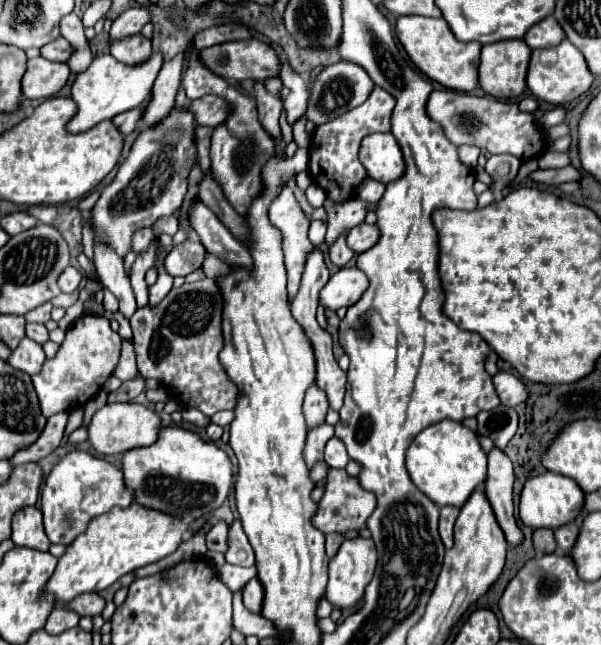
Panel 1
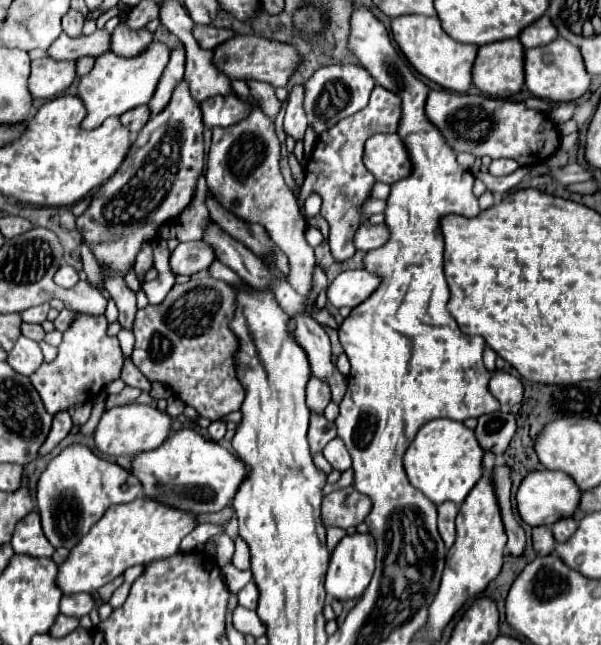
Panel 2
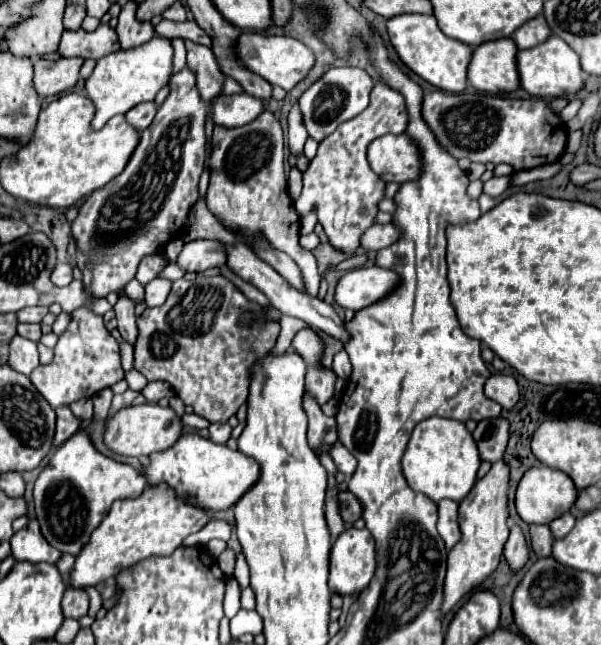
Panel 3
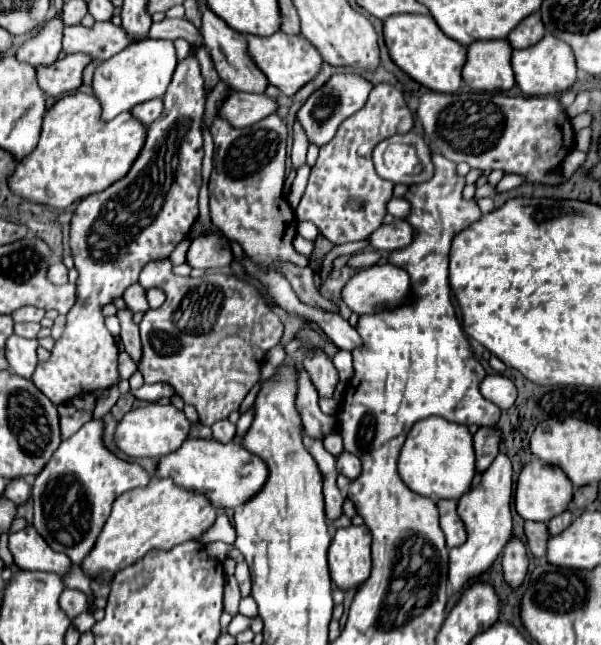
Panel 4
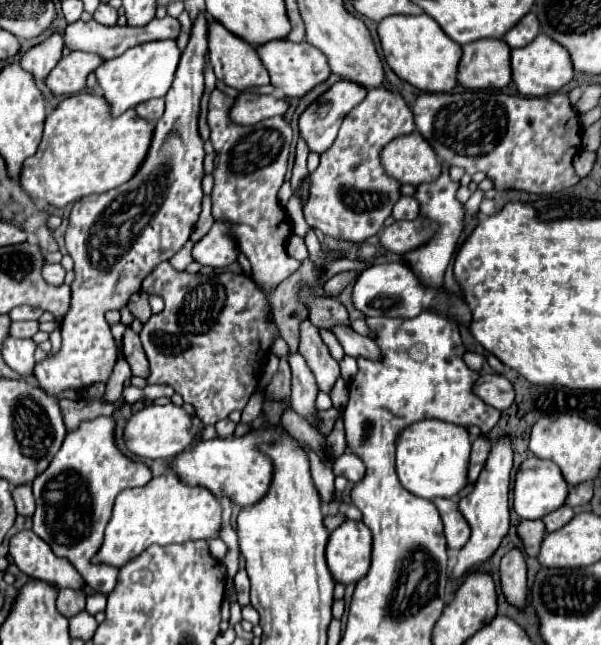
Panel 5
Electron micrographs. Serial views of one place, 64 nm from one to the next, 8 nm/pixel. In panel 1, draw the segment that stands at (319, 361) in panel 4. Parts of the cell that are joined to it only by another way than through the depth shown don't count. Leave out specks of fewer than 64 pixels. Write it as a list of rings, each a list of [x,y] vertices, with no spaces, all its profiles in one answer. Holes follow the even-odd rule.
[[[316,384],[308,388],[302,410],[304,410],[308,430],[316,428],[316,424],[324,424],[328,414],[328,400],[326,400],[326,394]]]

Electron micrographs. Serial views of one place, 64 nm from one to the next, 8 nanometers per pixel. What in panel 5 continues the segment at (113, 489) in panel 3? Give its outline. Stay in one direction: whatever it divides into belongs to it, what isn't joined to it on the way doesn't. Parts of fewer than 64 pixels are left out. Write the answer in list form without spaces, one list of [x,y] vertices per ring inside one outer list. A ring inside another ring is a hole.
[[[98,416],[86,420],[78,430],[68,432],[62,448],[44,470],[32,482],[36,512],[34,532],[52,548],[56,556],[68,558],[82,574],[84,582],[102,594],[110,594],[116,586],[118,570],[112,566],[94,566],[90,558],[98,552],[104,536],[104,528],[110,520],[116,496],[134,486],[144,486],[152,478],[146,464],[136,462],[120,454],[114,444],[114,420],[110,416]]]

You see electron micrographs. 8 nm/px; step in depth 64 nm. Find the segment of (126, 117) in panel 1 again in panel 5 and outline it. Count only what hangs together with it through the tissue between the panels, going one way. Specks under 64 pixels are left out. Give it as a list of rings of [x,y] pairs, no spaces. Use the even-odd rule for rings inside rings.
[[[156,98],[156,100],[148,100],[144,104],[138,104],[136,114],[148,122],[156,122],[164,114],[164,98]]]

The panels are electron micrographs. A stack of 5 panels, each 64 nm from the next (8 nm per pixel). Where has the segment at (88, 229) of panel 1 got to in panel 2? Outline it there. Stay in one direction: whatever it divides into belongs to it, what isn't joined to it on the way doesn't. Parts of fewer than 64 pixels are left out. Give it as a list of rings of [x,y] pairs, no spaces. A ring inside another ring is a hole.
[[[82,243],[80,249],[83,271],[87,276],[87,281],[94,287],[98,288],[106,299],[110,298],[110,294],[106,290],[102,289],[101,269],[90,248],[85,243]]]

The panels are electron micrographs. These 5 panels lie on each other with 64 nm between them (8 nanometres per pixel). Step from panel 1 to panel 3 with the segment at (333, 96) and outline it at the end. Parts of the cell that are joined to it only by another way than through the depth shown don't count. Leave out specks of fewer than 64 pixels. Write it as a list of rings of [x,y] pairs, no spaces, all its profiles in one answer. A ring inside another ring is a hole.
[[[342,66],[342,68],[330,68],[326,70],[300,98],[300,110],[304,116],[304,124],[308,134],[320,142],[328,134],[336,130],[336,126],[348,118],[354,118],[368,106],[368,96],[372,90],[372,78],[362,68]]]

